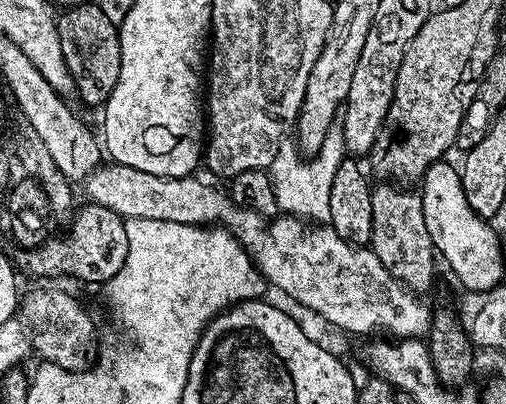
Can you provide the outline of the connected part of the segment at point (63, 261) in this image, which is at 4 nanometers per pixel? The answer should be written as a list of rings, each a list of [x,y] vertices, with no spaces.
[[[86,203],[86,208],[78,207],[73,213],[69,237],[66,240],[50,238],[40,248],[31,248],[24,253],[25,268],[33,276],[74,276],[85,284],[104,286],[109,283],[119,270],[123,270],[123,262],[127,262],[127,230],[125,220],[106,208],[98,208],[96,204]]]

